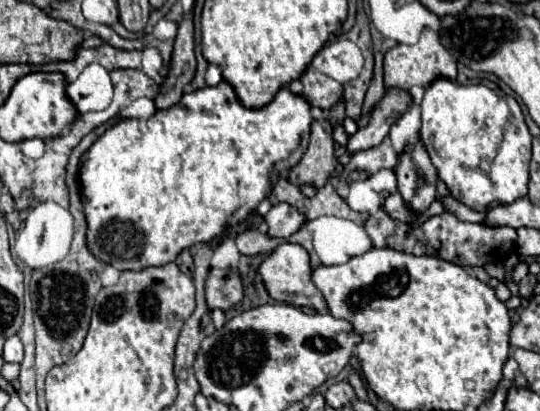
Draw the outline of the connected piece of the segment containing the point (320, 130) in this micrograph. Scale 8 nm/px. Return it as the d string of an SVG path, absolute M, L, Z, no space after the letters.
M313 121L311 141L303 159L289 171L289 181L297 187L313 185L323 187L337 167L335 141L329 121Z

